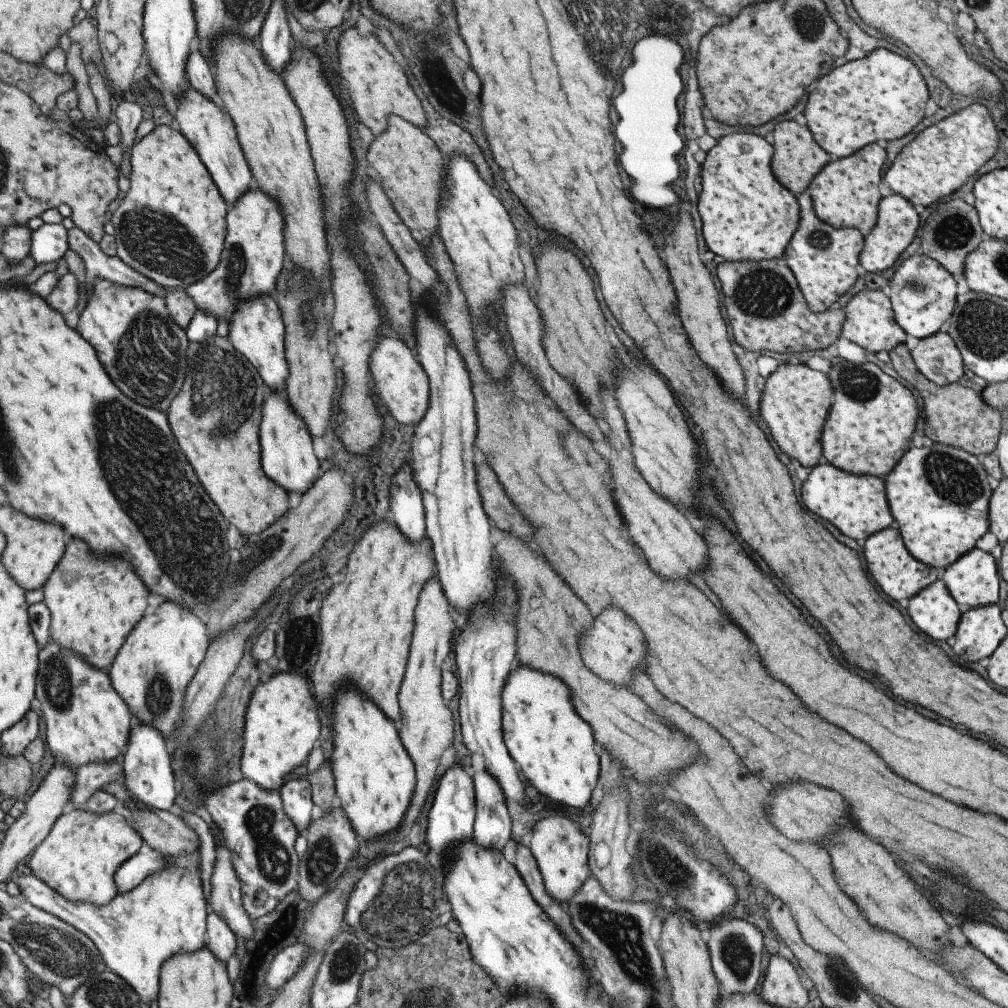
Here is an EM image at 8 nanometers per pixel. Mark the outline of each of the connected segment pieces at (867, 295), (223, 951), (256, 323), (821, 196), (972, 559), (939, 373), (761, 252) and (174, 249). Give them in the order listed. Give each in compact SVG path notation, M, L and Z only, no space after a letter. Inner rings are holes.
M867 288L850 298L845 307L846 320L842 326L841 336L868 352L890 352L906 341L905 330L896 322L889 296L874 288Z
M208 907L207 910L207 938L207 946L218 960L227 963L228 959L235 954L234 932L228 928L226 922L211 907Z
M266 294L260 298L248 298L234 308L234 314L229 321L227 336L234 348L241 352L259 372L262 380L274 392L285 390L285 380L288 376L288 362L284 356L286 326L282 320L280 307L273 295Z
M874 143L846 158L832 159L807 188L816 216L834 228L853 228L859 230L862 236L868 236L878 220L882 200L879 186L886 170L886 157L886 150Z
M974 547L970 552L961 556L952 566L948 566L941 573L941 579L946 584L948 592L956 600L962 610L980 608L981 606L990 606L998 602L998 592L1000 576L999 565L992 557L992 554Z
M940 331L920 339L911 355L918 370L941 387L958 382L967 372L960 351L948 333Z
M734 132L720 139L702 165L704 174L698 210L702 236L718 260L759 261L783 259L784 250L799 227L796 195L772 174L774 146L752 132Z
M170 125L156 126L132 146L130 166L130 188L113 206L111 217L120 260L167 290L185 288L212 274L224 250L229 206L195 148Z

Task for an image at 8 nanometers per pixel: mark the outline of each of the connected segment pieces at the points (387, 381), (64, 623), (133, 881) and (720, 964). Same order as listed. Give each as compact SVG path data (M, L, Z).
M381 337L370 356L369 366L374 392L386 406L386 410L402 424L420 424L430 404L430 382L424 368L415 360L414 354L404 341Z
M72 540L56 564L47 583L44 584L43 601L50 609L52 642L60 644L66 650L76 652L82 660L88 660L95 668L108 670L115 656L120 652L128 634L132 628L140 622L144 616L144 610L148 608L148 590L144 588L142 580L134 574L130 564L126 560L94 560L90 558L88 546L82 540Z
M158 851L136 853L132 858L123 862L115 872L114 884L118 888L118 894L126 894L134 890L150 874L166 868L166 864L168 860Z
M720 918L718 922L714 922L707 928L709 929L707 947L709 948L712 970L716 974L716 978L722 982L720 986L724 988L724 992L728 992L728 994L754 992L762 975L760 962L762 949L765 948L760 929L739 918Z

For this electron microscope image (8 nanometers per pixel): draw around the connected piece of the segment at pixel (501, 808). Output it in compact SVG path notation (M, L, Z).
M486 768L472 772L472 777L476 798L473 838L478 846L504 850L504 846L514 839L504 792Z

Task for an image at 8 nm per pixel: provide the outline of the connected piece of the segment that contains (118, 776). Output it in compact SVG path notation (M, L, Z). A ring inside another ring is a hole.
M119 758L110 762L92 762L78 767L68 809L83 806L96 790L101 790L108 782L118 780L124 780L122 762Z

